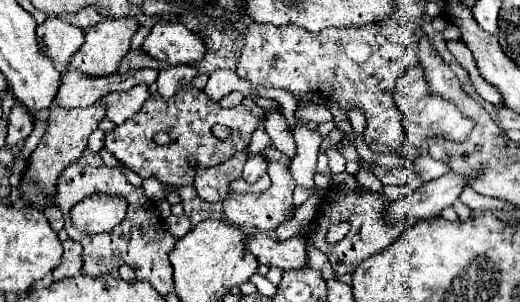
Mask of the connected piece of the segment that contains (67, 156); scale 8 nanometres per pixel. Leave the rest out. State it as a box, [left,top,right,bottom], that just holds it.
[18,104,106,212]

